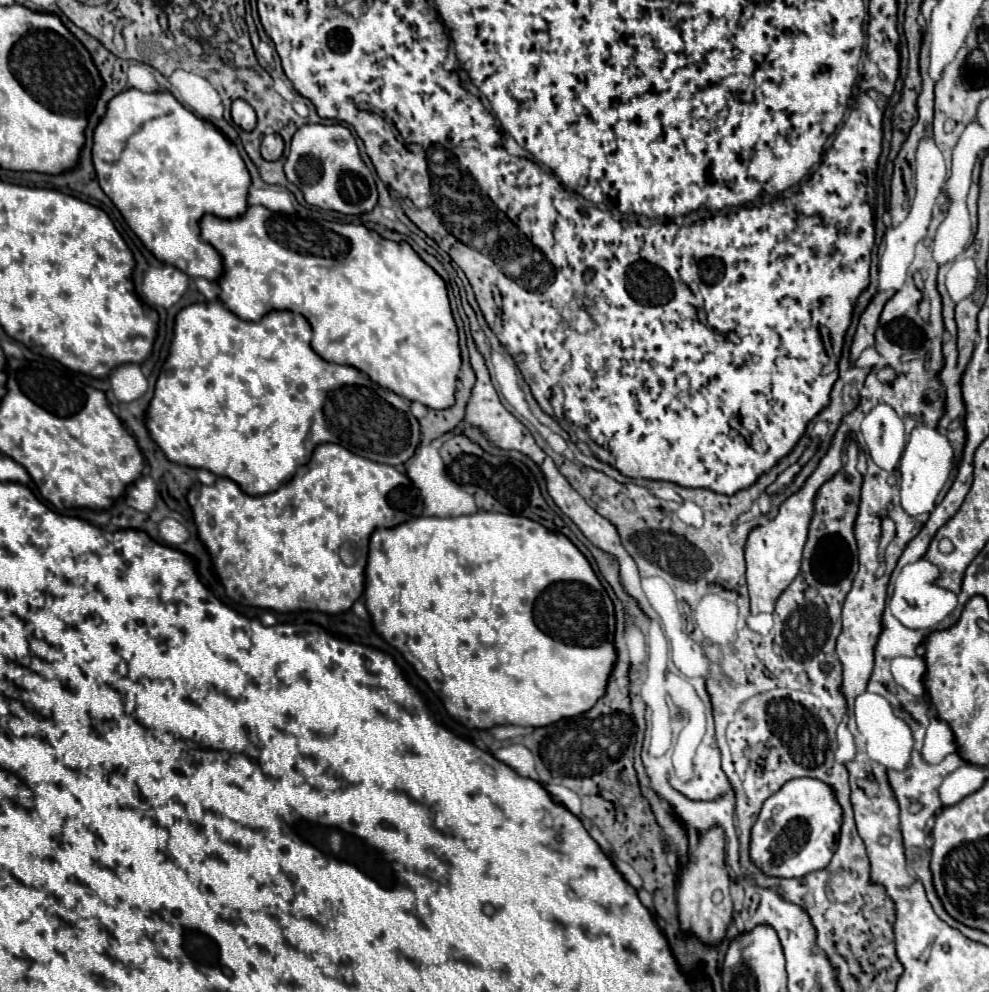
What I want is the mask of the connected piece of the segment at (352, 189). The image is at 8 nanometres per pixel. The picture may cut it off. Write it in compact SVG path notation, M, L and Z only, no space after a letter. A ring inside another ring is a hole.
M341 124L301 126L291 140L291 152L285 160L285 176L289 182L301 188L309 204L323 210L335 210L341 214L363 214L371 212L377 204L373 174L363 164L353 134Z

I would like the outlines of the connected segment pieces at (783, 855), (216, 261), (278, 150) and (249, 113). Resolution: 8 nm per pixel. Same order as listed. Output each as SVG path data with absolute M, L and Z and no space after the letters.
M795 778L765 800L759 818L751 828L749 856L767 876L803 878L829 864L839 828L841 806L837 804L833 790L815 778Z
M127 88L127 92L119 92L119 96L113 96L107 102L107 112L105 112L103 120L99 120L99 124L93 130L91 154L93 154L93 166L95 166L95 174L97 174L101 190L111 198L111 202L119 208L125 222L129 224L129 228L137 234L137 238L145 244L145 248L157 260L161 260L165 264L175 264L175 268L183 268L183 272L187 272L187 276L201 276L201 278L207 278L211 282L215 282L221 276L221 258L219 258L217 250L211 244L201 240L201 236L199 236L199 218L203 214L215 214L219 218L237 218L247 208L247 188L251 184L251 178L249 178L249 172L247 172L235 144L231 144L211 122L207 122L207 120L195 116L193 112L189 112L187 108L183 108L175 100L173 94L163 92L163 90L161 92L141 92L137 88Z
M269 134L261 140L261 156L265 160L277 160L283 154L283 138L279 134Z
M235 100L231 106L231 118L237 126L251 132L255 128L255 110L245 100Z

